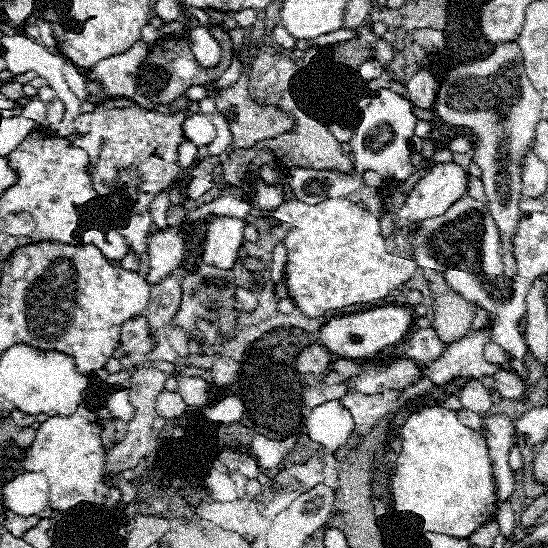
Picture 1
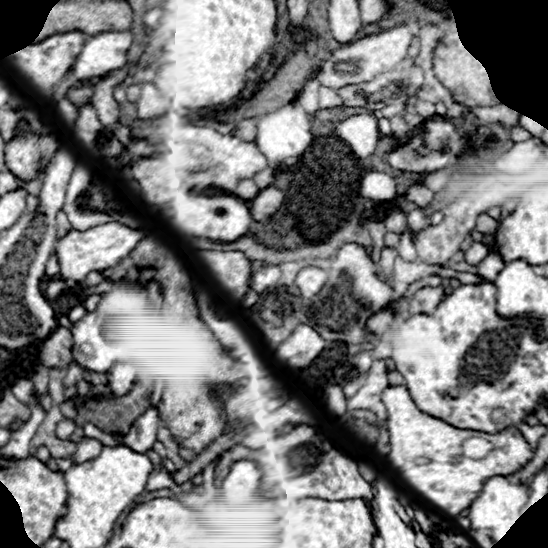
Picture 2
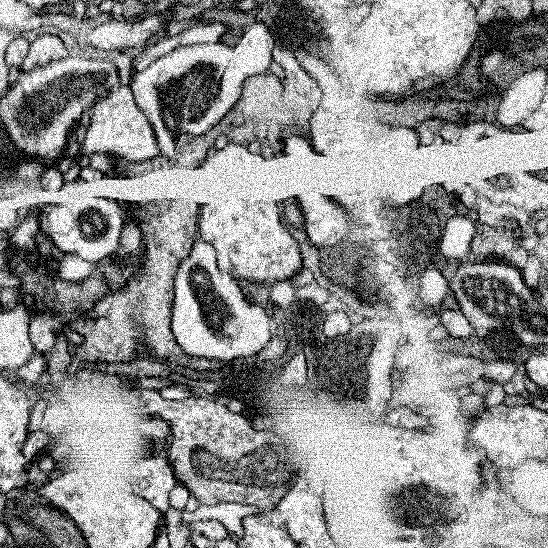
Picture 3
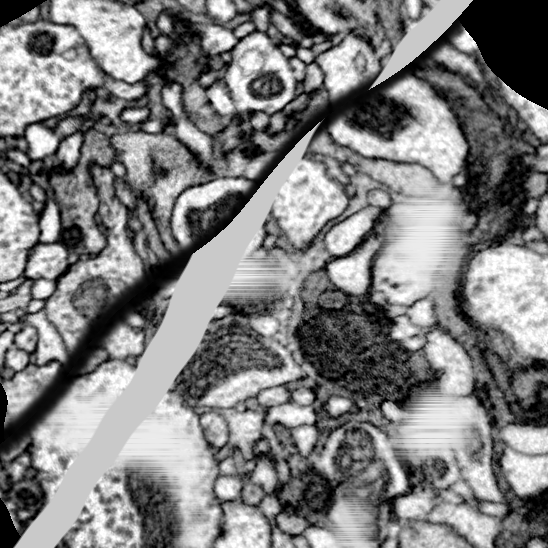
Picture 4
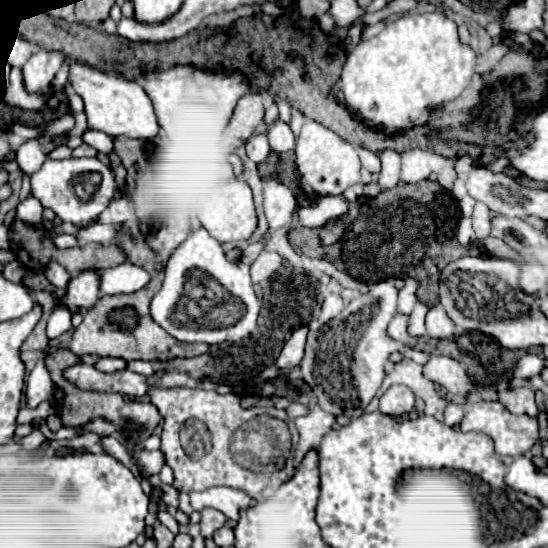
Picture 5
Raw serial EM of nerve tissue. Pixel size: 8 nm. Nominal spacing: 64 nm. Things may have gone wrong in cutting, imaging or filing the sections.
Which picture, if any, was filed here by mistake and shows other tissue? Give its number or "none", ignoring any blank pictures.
none

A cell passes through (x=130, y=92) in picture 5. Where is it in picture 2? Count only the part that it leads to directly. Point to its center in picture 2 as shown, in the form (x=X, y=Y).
(x=103, y=247)

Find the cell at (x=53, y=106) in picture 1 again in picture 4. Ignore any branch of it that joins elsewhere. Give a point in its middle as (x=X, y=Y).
(x=26, y=339)

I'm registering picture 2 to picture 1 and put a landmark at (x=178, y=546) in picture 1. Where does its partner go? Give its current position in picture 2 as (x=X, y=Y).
(x=486, y=88)

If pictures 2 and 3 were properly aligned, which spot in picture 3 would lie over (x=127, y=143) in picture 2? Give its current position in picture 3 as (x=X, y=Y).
(x=303, y=55)

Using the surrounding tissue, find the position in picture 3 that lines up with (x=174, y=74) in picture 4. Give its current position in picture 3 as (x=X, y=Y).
(x=38, y=297)

